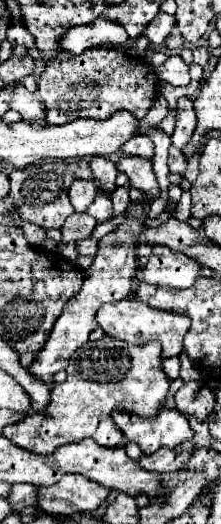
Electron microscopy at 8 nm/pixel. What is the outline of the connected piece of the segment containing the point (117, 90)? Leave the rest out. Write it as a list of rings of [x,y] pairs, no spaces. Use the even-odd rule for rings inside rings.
[[[104,47],[88,49],[82,55],[60,53],[60,57],[52,57],[38,83],[38,99],[46,105],[50,125],[64,125],[80,117],[110,117],[118,109],[128,109],[134,117],[144,117],[156,95],[158,75],[148,63]]]

